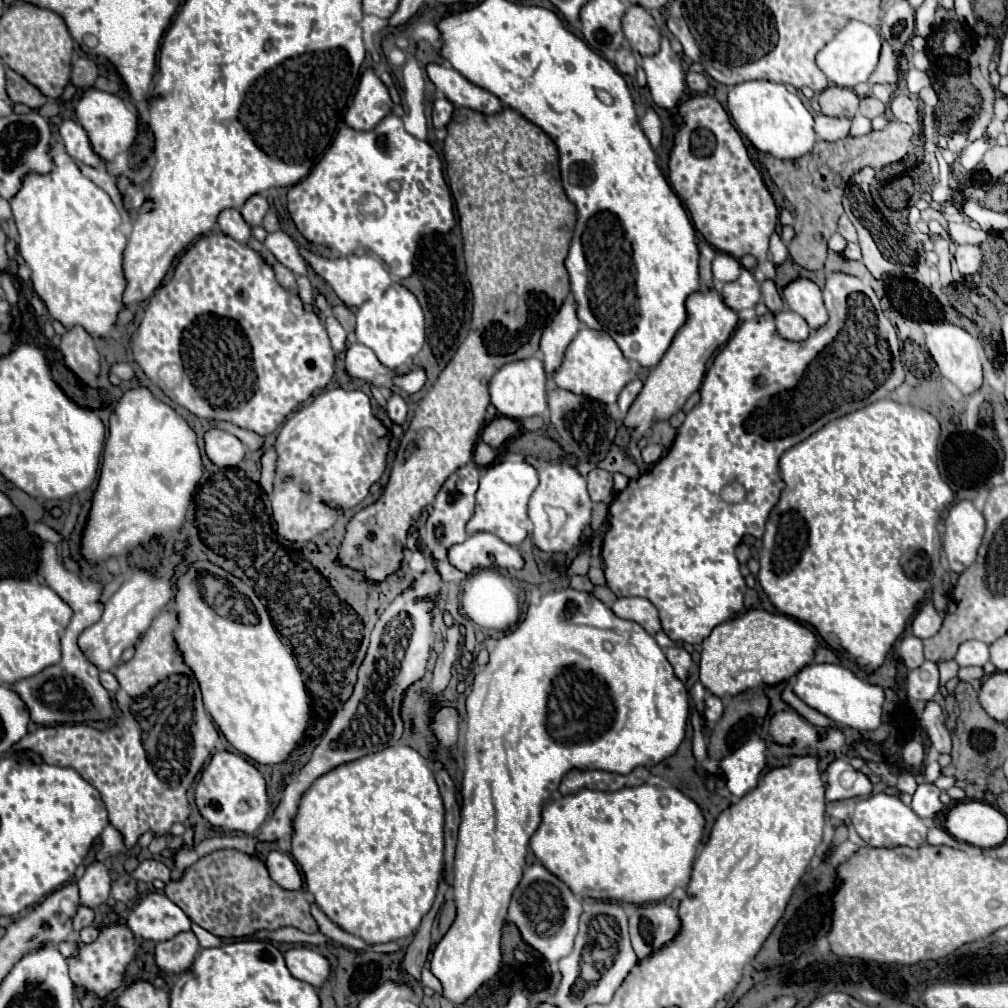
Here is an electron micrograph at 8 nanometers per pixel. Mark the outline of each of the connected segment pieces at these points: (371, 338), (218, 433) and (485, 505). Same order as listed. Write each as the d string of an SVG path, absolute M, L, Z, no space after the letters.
M404 285L390 287L378 303L364 303L356 309L356 337L362 345L368 345L386 367L402 367L414 359L426 341L424 313L416 295Z
M210 429L204 435L204 443L210 461L218 467L238 465L246 455L246 447L240 443L240 439L222 429Z
M513 455L508 459L492 463L486 469L486 473L480 477L480 487L476 493L476 511L466 525L466 531L468 533L488 531L500 537L508 545L520 545L528 535L526 507L536 487L538 487L536 469L526 463L525 457Z

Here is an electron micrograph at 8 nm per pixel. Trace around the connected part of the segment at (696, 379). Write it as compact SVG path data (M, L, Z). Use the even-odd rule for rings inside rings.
M702 287L700 291L692 293L686 299L686 313L688 313L686 323L676 333L662 361L650 371L648 379L644 381L644 389L640 391L640 395L636 397L636 401L632 403L624 419L632 435L640 437L640 447L646 445L646 437L650 435L650 427L654 425L654 421L668 419L670 415L678 413L684 407L686 399L694 391L698 391L706 373L706 361L712 357L712 353L718 347L722 347L730 339L740 319L734 309L728 309L728 305L724 305L724 299L720 297L720 293L708 287Z

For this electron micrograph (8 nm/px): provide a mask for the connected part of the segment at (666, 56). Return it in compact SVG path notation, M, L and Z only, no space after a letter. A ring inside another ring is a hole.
M662 37L658 53L642 59L642 69L646 71L654 103L664 109L674 109L684 93L684 69L682 59L672 51L668 37Z

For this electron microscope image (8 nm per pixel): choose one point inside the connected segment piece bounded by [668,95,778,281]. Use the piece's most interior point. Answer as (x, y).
(709, 168)

